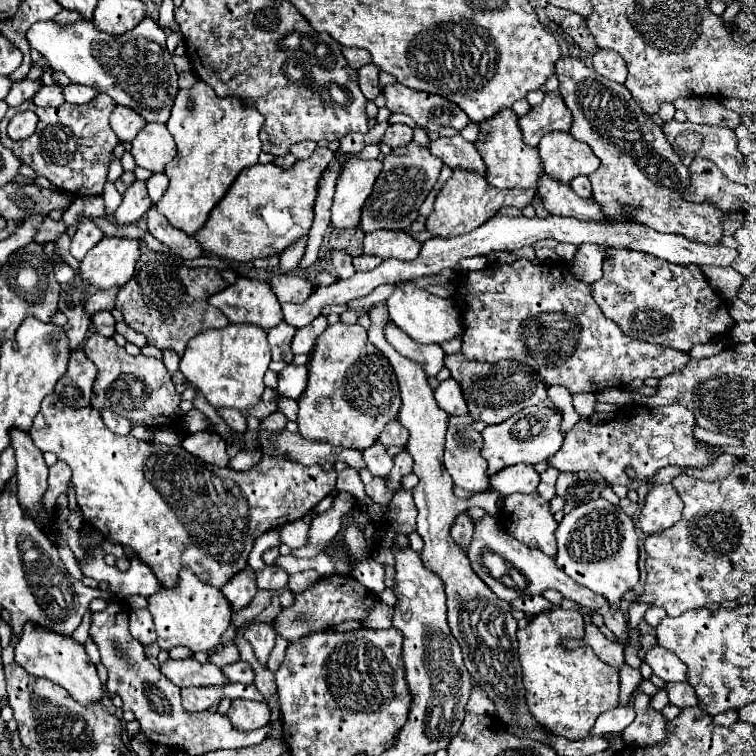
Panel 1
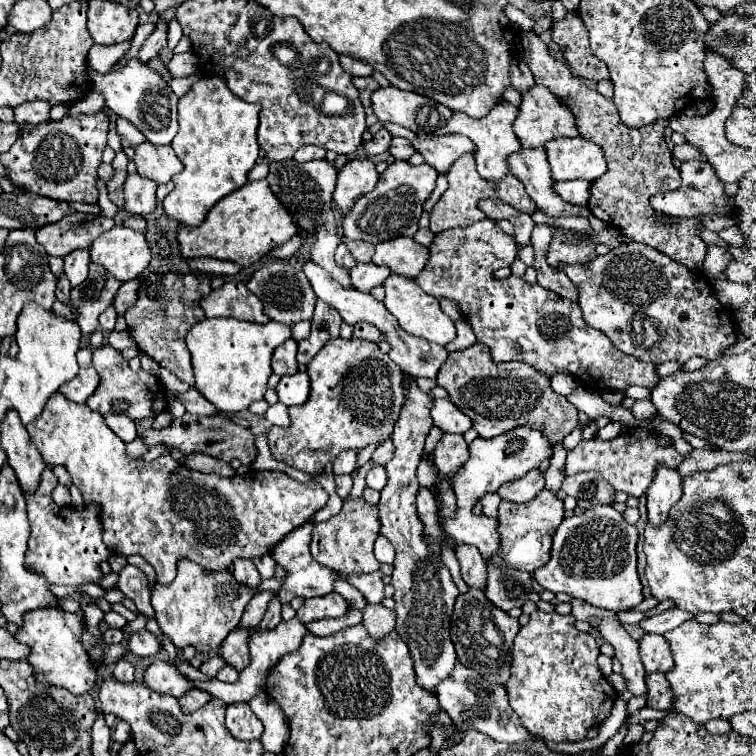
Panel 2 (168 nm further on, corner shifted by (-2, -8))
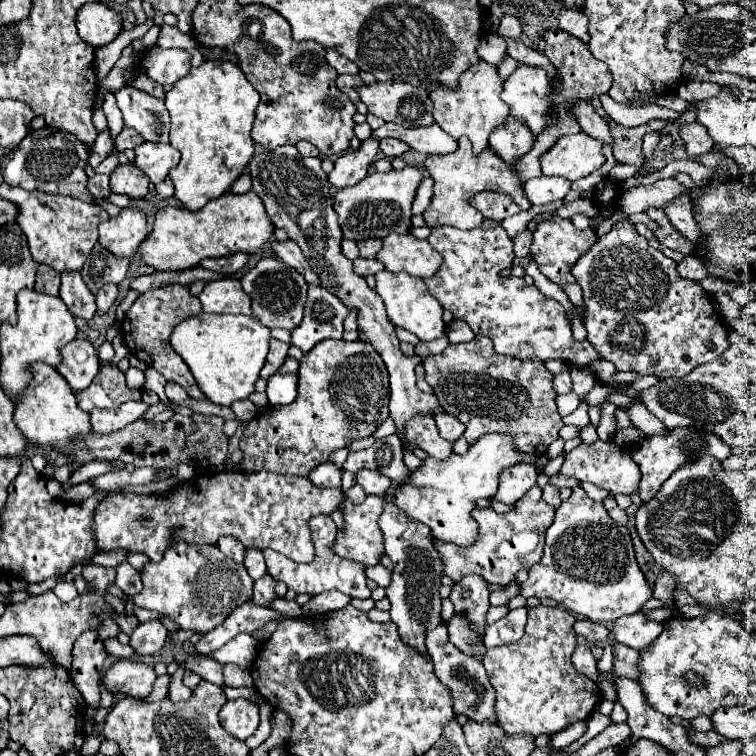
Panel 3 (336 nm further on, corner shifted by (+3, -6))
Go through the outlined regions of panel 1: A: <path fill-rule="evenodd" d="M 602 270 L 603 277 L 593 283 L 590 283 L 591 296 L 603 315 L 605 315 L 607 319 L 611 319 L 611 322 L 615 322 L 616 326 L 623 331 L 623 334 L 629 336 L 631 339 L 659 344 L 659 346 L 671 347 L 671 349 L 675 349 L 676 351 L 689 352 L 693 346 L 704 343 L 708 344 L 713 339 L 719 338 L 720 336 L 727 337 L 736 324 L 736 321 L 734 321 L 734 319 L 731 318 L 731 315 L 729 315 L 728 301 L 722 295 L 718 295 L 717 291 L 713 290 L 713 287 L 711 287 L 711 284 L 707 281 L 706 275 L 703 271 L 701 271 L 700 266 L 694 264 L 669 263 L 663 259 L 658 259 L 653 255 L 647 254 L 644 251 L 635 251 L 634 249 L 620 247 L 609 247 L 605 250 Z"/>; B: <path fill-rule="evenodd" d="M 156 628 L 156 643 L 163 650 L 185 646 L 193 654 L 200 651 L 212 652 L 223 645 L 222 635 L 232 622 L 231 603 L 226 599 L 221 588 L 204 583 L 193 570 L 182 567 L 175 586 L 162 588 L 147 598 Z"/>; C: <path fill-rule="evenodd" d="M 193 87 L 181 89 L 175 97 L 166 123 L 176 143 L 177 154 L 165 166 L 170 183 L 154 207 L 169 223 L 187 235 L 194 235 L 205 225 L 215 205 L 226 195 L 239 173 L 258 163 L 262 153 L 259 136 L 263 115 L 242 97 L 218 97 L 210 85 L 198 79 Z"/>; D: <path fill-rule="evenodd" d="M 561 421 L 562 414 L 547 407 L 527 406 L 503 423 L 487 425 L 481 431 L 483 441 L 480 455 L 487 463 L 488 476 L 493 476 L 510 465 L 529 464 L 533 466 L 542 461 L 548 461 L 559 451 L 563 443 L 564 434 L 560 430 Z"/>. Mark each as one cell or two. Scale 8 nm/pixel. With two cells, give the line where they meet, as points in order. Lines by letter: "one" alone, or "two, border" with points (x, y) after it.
A: one
B: one
C: one
D: one

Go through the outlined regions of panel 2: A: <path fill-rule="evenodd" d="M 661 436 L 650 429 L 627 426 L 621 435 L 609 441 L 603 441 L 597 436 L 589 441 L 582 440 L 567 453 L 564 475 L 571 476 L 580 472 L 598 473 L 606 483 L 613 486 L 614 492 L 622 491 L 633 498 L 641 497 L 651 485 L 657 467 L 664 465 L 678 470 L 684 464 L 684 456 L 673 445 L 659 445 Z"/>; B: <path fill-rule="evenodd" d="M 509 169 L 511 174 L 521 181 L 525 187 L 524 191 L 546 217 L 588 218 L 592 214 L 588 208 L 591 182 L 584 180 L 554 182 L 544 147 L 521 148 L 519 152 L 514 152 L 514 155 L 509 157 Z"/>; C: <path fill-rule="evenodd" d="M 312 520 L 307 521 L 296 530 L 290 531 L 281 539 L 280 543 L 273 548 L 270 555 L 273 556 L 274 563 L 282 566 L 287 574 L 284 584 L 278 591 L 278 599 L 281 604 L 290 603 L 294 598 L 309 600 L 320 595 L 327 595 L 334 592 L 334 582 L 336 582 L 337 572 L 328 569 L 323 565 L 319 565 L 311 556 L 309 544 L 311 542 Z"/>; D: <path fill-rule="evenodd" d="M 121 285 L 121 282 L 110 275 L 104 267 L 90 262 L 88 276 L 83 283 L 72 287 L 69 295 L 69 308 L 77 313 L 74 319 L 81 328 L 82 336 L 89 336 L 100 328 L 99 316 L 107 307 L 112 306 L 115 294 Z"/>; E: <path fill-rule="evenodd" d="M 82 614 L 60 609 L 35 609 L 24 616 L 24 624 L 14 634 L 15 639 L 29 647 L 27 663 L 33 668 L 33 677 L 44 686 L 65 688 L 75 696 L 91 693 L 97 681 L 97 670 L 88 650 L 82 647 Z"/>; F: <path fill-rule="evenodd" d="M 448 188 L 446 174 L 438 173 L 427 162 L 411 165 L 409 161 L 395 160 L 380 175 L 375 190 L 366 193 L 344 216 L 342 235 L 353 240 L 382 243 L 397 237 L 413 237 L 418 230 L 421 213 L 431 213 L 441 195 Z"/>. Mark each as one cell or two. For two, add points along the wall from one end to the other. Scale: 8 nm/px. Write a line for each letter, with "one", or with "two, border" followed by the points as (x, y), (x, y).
A: one
B: two, border (554, 182), (553, 189), (566, 202), (587, 206)
C: one
D: one
E: one
F: two, border (440, 174), (423, 203), (421, 208), (423, 211)

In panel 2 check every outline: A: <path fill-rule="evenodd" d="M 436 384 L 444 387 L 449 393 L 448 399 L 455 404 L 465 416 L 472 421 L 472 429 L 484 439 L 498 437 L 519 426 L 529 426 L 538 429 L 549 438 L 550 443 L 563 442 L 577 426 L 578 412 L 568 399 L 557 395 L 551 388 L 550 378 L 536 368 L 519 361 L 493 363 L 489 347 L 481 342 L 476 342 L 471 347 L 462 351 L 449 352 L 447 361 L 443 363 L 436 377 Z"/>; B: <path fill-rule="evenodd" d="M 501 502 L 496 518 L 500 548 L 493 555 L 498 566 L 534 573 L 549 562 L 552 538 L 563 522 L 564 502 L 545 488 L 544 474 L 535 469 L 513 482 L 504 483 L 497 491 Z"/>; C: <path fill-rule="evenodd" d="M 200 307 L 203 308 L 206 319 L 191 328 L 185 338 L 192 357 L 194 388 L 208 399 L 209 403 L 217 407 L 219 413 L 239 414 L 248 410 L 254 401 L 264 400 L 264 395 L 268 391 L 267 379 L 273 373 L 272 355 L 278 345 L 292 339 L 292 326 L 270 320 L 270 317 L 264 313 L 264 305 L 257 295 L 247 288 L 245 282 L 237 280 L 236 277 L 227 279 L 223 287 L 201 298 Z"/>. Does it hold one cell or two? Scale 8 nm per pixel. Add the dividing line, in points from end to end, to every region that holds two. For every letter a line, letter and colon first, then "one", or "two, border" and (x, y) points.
A: one
B: two, border (545, 489), (543, 488), (533, 498), (524, 502), (502, 500)
C: two, border (206, 318), (230, 316), (238, 320), (257, 323), (270, 320)

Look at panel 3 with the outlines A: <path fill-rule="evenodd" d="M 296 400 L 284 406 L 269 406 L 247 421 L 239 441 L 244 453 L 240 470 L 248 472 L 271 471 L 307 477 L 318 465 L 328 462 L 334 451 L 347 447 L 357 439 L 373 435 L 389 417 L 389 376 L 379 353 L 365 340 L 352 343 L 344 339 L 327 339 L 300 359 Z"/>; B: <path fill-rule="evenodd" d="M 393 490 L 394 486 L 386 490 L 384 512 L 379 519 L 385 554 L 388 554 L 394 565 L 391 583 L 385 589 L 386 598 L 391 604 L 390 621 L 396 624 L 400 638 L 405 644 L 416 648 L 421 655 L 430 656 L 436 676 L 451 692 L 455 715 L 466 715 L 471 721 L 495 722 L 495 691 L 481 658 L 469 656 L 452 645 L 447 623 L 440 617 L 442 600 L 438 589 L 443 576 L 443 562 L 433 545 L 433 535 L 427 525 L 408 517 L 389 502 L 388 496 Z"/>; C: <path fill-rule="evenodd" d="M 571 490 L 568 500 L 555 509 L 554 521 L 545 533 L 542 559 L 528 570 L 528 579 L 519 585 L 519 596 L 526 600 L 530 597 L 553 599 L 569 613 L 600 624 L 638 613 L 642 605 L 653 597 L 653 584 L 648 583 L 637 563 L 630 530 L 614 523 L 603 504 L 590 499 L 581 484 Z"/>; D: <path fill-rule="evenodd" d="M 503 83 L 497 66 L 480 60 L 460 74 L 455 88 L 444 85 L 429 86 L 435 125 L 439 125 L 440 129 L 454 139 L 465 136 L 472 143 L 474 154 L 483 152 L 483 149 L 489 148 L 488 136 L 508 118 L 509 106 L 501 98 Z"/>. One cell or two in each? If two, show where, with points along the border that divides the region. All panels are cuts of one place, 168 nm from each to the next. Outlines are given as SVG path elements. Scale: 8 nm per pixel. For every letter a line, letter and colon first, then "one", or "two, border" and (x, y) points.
A: one
B: two, border (443, 622), (430, 629), (424, 636), (426, 654)
C: one
D: one

